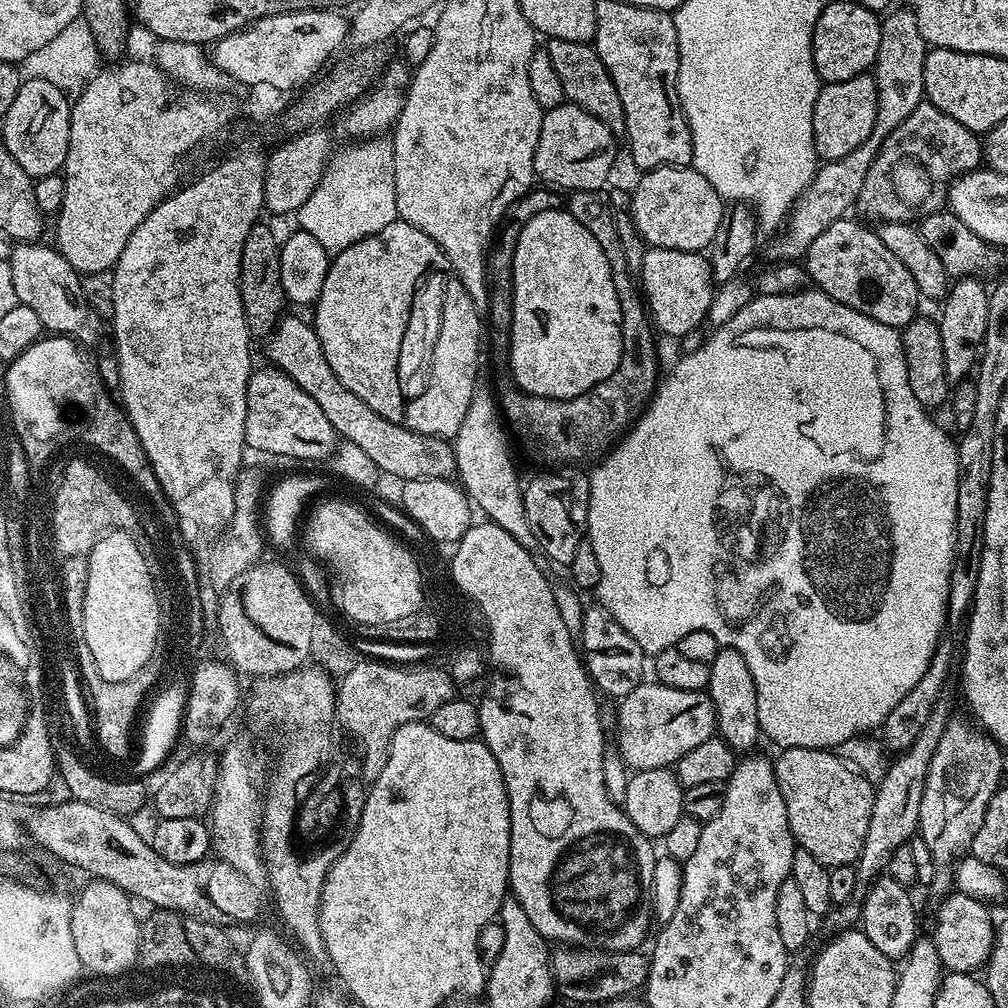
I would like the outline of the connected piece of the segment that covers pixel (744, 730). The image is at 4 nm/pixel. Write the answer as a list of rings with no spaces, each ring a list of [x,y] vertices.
[[[721,647],[710,664],[710,682],[706,691],[714,702],[717,733],[732,747],[733,752],[751,753],[755,749],[752,747],[762,740],[758,722],[758,690],[754,686],[754,677],[750,675],[750,666],[746,666],[746,658],[742,658],[738,650]]]

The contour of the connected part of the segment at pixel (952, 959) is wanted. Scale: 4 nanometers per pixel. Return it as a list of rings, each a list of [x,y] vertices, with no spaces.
[[[955,890],[949,891],[941,900],[944,901],[936,912],[936,929],[930,932],[930,938],[938,950],[938,958],[948,972],[975,973],[983,969],[996,942],[996,928],[988,913],[989,905]]]

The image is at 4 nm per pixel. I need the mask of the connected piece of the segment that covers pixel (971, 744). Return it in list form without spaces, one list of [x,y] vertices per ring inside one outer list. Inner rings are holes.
[[[956,719],[948,723],[942,742],[938,742],[938,750],[934,750],[934,758],[930,758],[926,786],[922,790],[918,836],[930,846],[937,867],[936,879],[930,888],[939,894],[949,891],[949,869],[971,849],[974,834],[978,834],[986,818],[990,798],[994,798],[1002,784],[1000,771],[1004,768],[1005,753],[987,732],[969,724]],[[944,868],[948,868],[948,872]]]

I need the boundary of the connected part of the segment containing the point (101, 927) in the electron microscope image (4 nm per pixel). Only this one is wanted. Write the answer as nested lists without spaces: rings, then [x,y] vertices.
[[[95,878],[87,881],[89,884],[80,892],[77,900],[71,901],[72,917],[70,918],[70,934],[74,934],[74,950],[78,950],[81,969],[97,972],[100,976],[116,976],[124,972],[133,963],[137,963],[140,955],[142,931],[136,921],[136,912],[132,909],[133,901],[127,892],[105,880]]]

